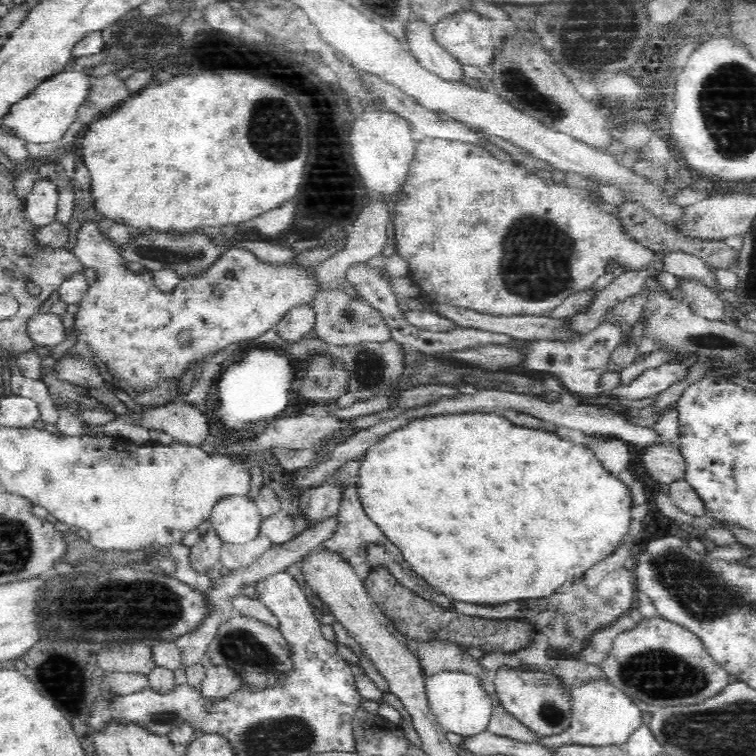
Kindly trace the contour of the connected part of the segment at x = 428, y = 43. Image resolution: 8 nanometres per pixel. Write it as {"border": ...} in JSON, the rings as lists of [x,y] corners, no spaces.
{"border":[[[414,22],[408,29],[408,50],[424,70],[444,82],[465,84],[464,68],[435,43],[431,33],[432,26]]]}

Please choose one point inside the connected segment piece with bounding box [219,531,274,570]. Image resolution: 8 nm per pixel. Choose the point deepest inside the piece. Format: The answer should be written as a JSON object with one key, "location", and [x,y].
{"location":[233,555]}

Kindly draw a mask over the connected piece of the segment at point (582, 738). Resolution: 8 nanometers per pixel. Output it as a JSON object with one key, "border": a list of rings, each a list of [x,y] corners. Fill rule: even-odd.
{"border":[[[604,676],[577,681],[571,686],[571,721],[560,734],[544,736],[538,743],[565,747],[570,745],[602,746],[618,744],[643,723],[643,706],[622,692]]]}

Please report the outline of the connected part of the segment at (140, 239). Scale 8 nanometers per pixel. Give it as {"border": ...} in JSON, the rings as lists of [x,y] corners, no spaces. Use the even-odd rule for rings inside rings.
{"border":[[[164,229],[131,230],[128,242],[124,242],[124,244],[111,243],[121,262],[138,264],[151,272],[171,268],[182,278],[191,278],[204,272],[224,250],[220,245],[211,242],[203,233],[164,231]]]}

